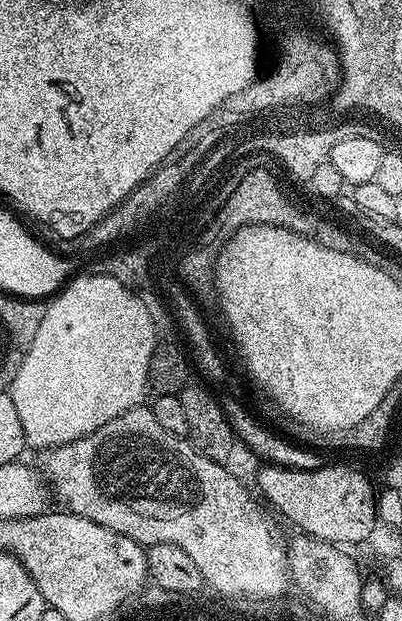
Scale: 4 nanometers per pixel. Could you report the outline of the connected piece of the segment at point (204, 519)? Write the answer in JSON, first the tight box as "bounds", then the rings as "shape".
{"bounds":[38,405,289,601],"shape":[[[140,405],[129,409],[125,413],[121,413],[121,417],[113,417],[113,421],[101,425],[101,429],[97,429],[77,441],[69,441],[65,445],[40,450],[38,455],[40,463],[38,466],[41,468],[42,478],[49,484],[54,498],[60,499],[63,502],[60,504],[77,517],[97,521],[97,525],[105,525],[105,529],[113,529],[113,533],[128,535],[135,543],[142,543],[147,549],[152,549],[151,547],[155,546],[158,548],[165,543],[177,545],[182,552],[189,553],[190,557],[193,557],[194,564],[200,569],[204,584],[208,588],[211,586],[213,590],[220,591],[223,595],[244,595],[243,599],[247,601],[257,597],[277,598],[279,600],[284,598],[287,587],[289,588],[289,568],[287,565],[289,543],[286,538],[283,540],[278,525],[259,508],[260,500],[258,498],[251,499],[246,485],[238,479],[239,475],[236,472],[226,472],[225,469],[221,469],[221,465],[217,465],[217,461],[209,461],[209,457],[201,454],[184,436],[174,435],[165,430],[157,422],[157,417],[153,417],[150,406]]]}

